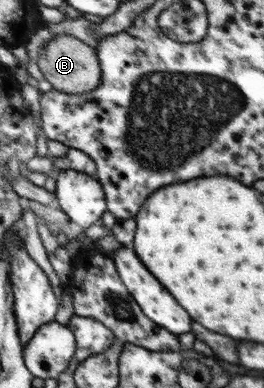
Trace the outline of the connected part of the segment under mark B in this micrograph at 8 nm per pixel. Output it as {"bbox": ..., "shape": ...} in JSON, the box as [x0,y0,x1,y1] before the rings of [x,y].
{"bbox":[37,36,102,95],"shape":[[[55,36],[40,50],[37,64],[45,79],[58,92],[70,95],[91,92],[101,82],[102,70],[96,49],[74,36]]]}

